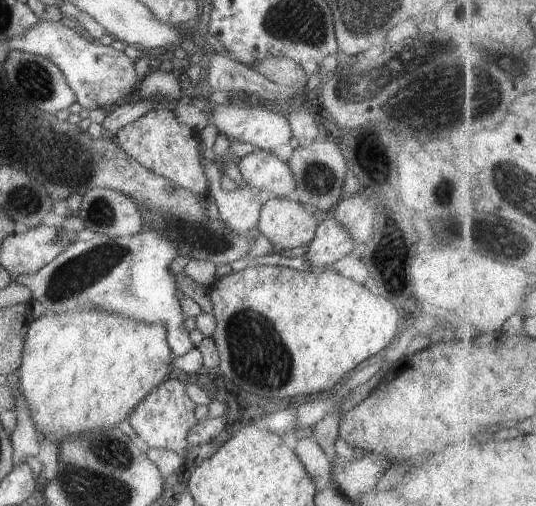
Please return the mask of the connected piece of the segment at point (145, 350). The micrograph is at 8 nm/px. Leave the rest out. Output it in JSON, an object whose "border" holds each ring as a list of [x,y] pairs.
{"border":[[[82,310],[74,314],[53,315],[47,312],[43,317],[29,322],[24,344],[20,353],[20,364],[16,369],[18,375],[18,389],[26,405],[30,409],[30,418],[33,422],[35,431],[44,438],[50,439],[51,443],[58,446],[65,438],[78,436],[84,432],[93,430],[111,430],[120,421],[123,421],[133,411],[133,408],[151,391],[158,383],[167,378],[169,363],[172,360],[169,344],[166,340],[166,331],[161,325],[146,324],[136,322],[127,318],[122,318],[117,314],[107,314],[99,310]]]}

